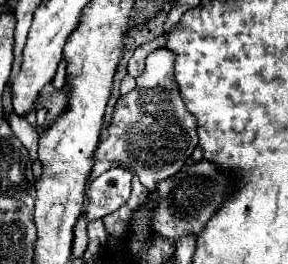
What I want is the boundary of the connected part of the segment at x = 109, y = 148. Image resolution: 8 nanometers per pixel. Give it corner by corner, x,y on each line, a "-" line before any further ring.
166,47
154,49
146,57
144,73
136,79
136,89
118,99
108,125
108,135
98,145
96,157
100,161
130,165
140,177
140,183
152,191
158,181
168,179
182,169
196,145
196,121
174,85
174,53

